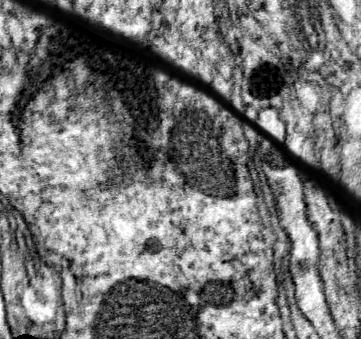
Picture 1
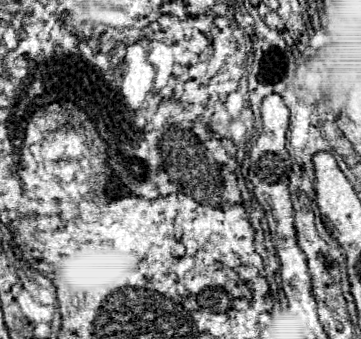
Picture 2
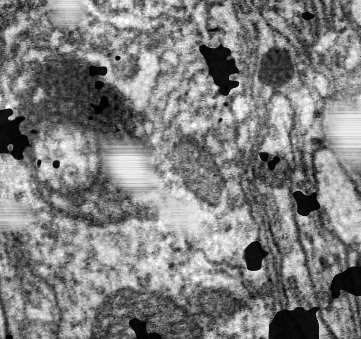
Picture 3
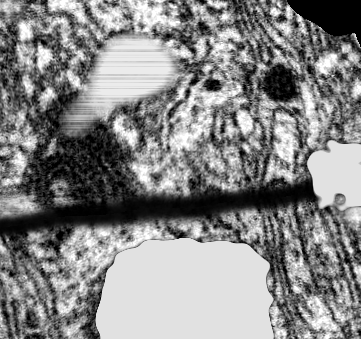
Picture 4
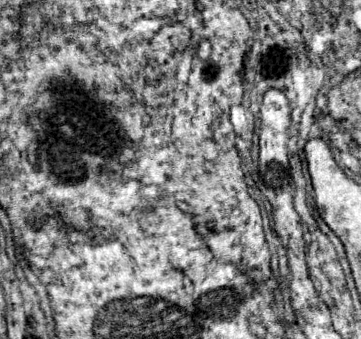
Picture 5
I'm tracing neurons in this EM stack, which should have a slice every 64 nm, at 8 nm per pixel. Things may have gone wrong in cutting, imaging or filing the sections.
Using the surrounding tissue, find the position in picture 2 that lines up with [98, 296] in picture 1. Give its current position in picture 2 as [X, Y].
[94, 302]

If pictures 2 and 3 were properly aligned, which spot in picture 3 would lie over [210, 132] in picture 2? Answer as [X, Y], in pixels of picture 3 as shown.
[217, 134]

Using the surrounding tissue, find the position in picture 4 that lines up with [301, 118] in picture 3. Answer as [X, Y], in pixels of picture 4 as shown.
[305, 142]

